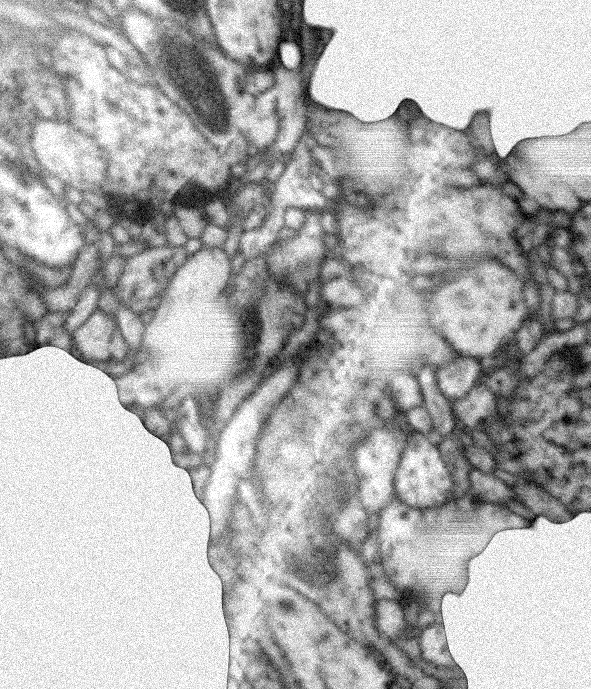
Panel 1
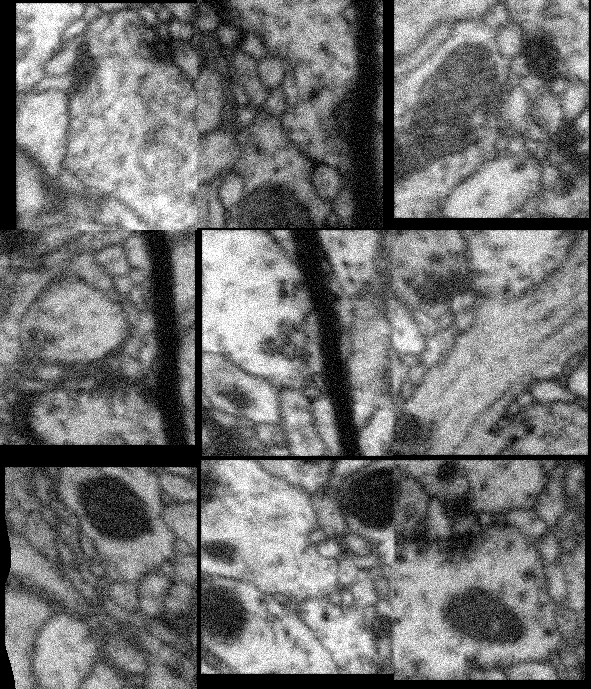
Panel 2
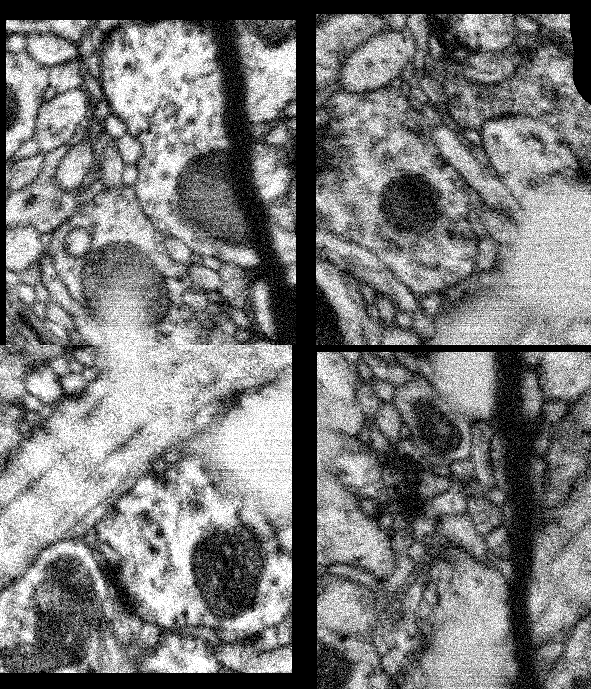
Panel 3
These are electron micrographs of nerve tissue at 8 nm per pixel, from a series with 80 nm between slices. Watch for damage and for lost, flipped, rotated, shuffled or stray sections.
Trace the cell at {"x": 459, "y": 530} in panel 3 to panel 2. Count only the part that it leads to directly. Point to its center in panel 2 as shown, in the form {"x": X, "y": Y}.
{"x": 84, "y": 264}

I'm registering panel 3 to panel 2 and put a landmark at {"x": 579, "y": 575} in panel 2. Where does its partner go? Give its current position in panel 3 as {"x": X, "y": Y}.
{"x": 403, "y": 623}

